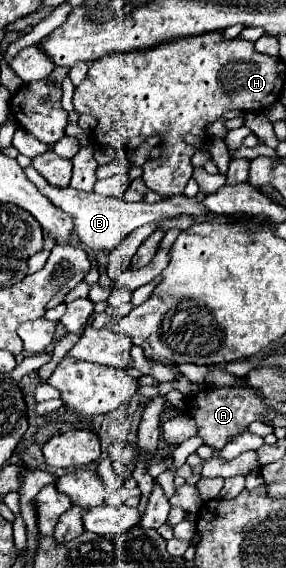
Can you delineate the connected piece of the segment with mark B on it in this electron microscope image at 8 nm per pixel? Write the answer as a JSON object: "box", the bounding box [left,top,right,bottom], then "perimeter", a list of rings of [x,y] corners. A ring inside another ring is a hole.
{"box":[24,166,210,252],"perimeter":[[[32,166],[24,168],[24,174],[28,176],[28,180],[54,206],[58,206],[60,210],[64,210],[66,214],[72,216],[72,220],[74,220],[74,234],[78,236],[80,244],[88,246],[94,252],[112,252],[126,234],[130,234],[132,230],[144,226],[148,222],[176,218],[176,216],[192,216],[192,218],[198,218],[198,216],[204,216],[204,214],[210,212],[200,200],[188,198],[184,194],[172,196],[172,198],[166,198],[166,200],[160,200],[160,202],[154,202],[154,204],[146,204],[146,202],[134,204],[134,202],[126,202],[124,198],[106,198],[106,196],[98,196],[94,192],[90,192],[90,194],[88,192],[78,192],[74,188],[54,188],[50,184],[46,184],[42,180],[42,176],[38,176],[38,172],[34,172]]]}

